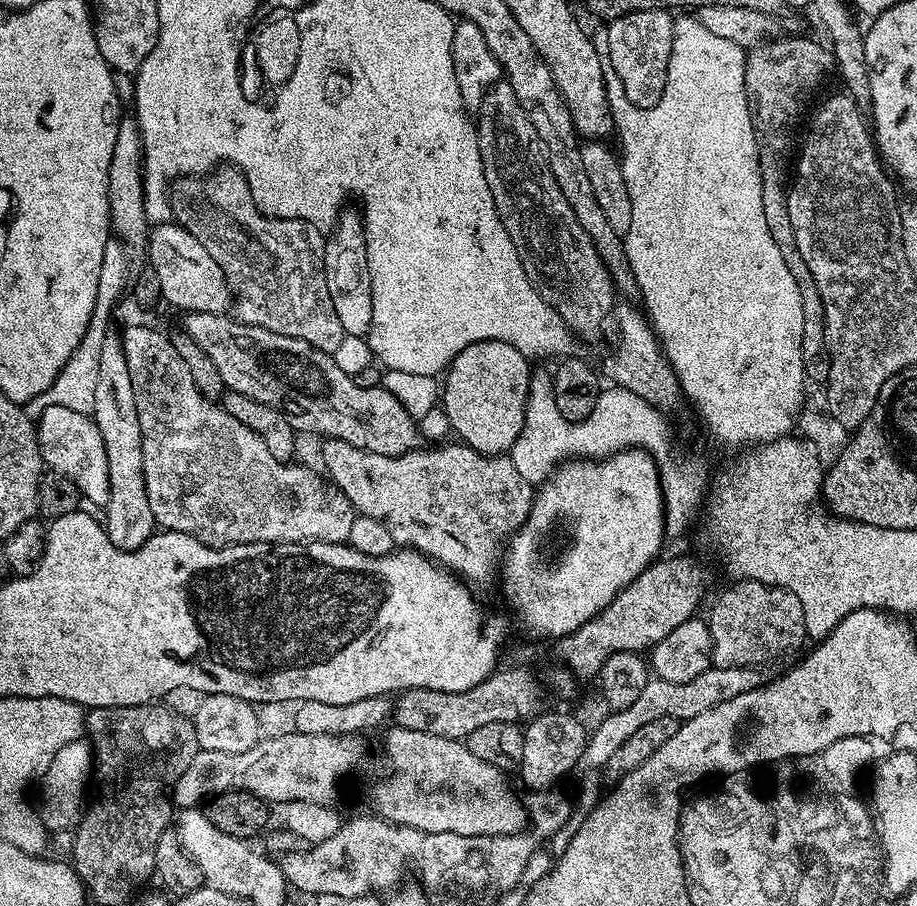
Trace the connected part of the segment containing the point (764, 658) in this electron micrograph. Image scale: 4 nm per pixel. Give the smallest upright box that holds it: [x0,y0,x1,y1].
[706,580,808,668]

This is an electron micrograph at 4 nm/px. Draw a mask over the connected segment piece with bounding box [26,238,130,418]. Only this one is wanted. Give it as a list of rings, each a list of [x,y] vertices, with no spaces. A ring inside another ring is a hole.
[[[109,238],[106,242],[106,250],[102,250],[102,271],[98,274],[98,298],[86,334],[82,338],[78,350],[74,350],[70,362],[66,362],[66,366],[60,371],[55,382],[27,405],[26,411],[29,416],[39,418],[42,410],[46,410],[46,406],[70,406],[70,410],[92,414],[94,393],[98,383],[98,364],[101,361],[102,338],[106,338],[110,334],[108,319],[112,316],[112,304],[118,303],[120,295],[123,292],[125,295],[126,289],[129,287],[128,260],[130,261],[130,253],[124,247],[123,242]]]

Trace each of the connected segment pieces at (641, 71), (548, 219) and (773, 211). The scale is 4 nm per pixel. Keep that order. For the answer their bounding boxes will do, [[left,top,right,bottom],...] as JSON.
[[607,8,674,107],[476,82,614,337],[745,36,834,384]]

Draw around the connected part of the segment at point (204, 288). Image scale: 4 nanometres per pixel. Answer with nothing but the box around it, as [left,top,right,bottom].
[146,222,233,314]

